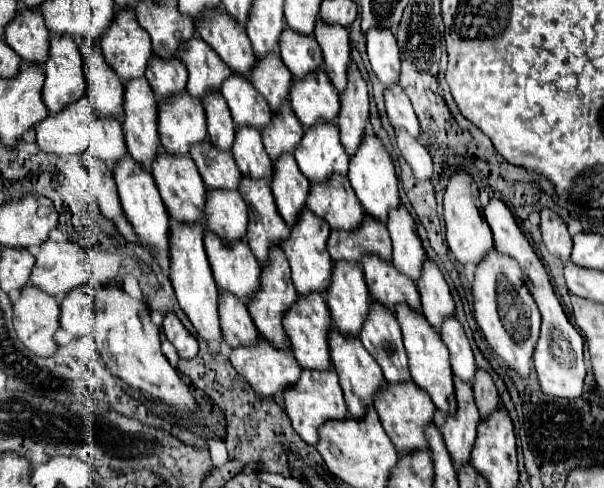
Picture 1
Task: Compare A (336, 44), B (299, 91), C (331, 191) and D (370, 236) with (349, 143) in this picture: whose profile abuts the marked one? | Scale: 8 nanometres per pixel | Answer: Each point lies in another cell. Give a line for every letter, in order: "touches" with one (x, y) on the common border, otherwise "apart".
A: touches (346, 76)
B: touches (339, 106)
C: apart
D: apart

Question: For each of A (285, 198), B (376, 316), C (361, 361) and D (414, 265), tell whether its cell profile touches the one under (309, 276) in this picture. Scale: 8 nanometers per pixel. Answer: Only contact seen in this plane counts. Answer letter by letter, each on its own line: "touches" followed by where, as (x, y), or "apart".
A: touches (298, 216)
B: apart
C: apart
D: apart

